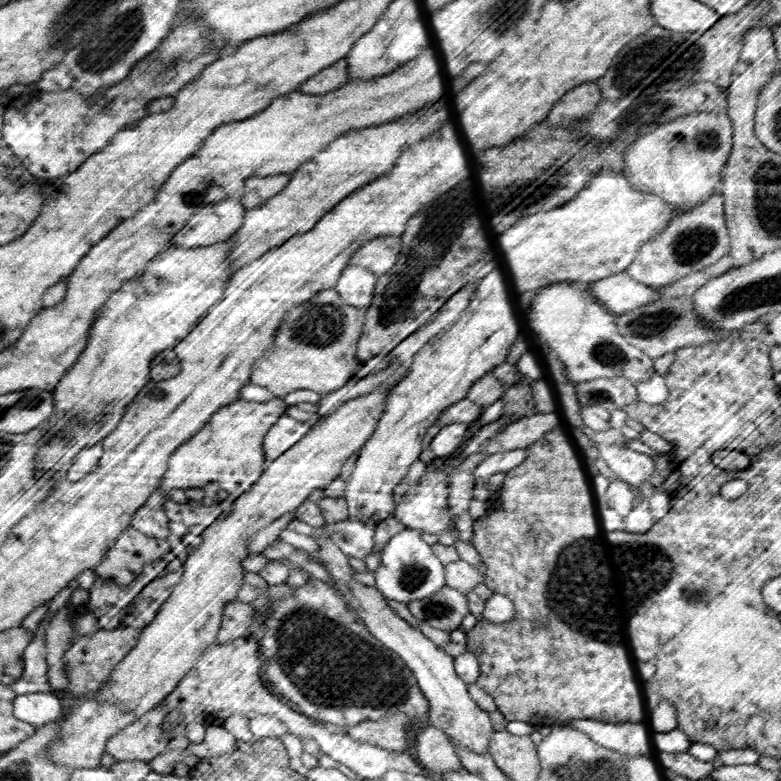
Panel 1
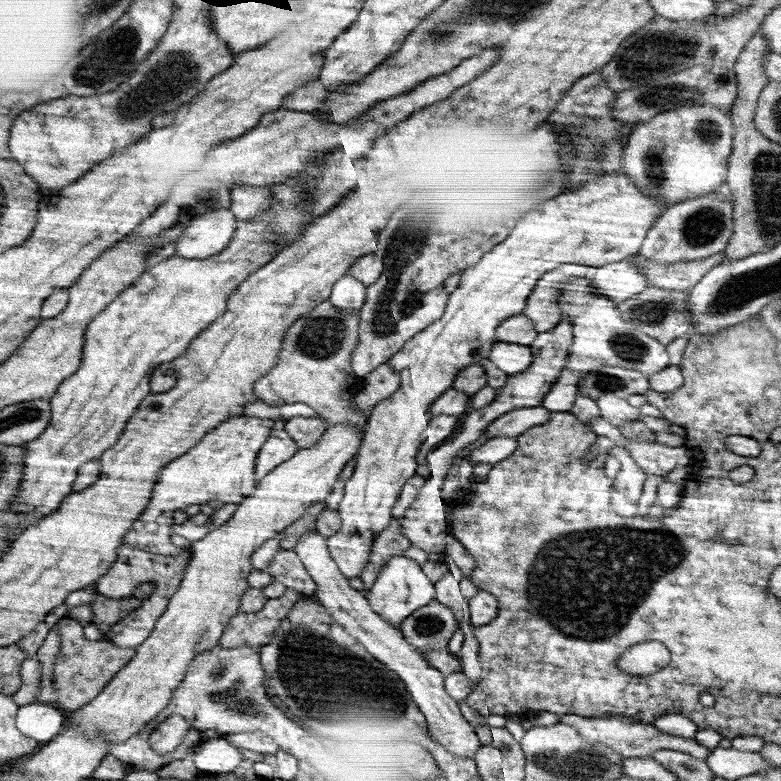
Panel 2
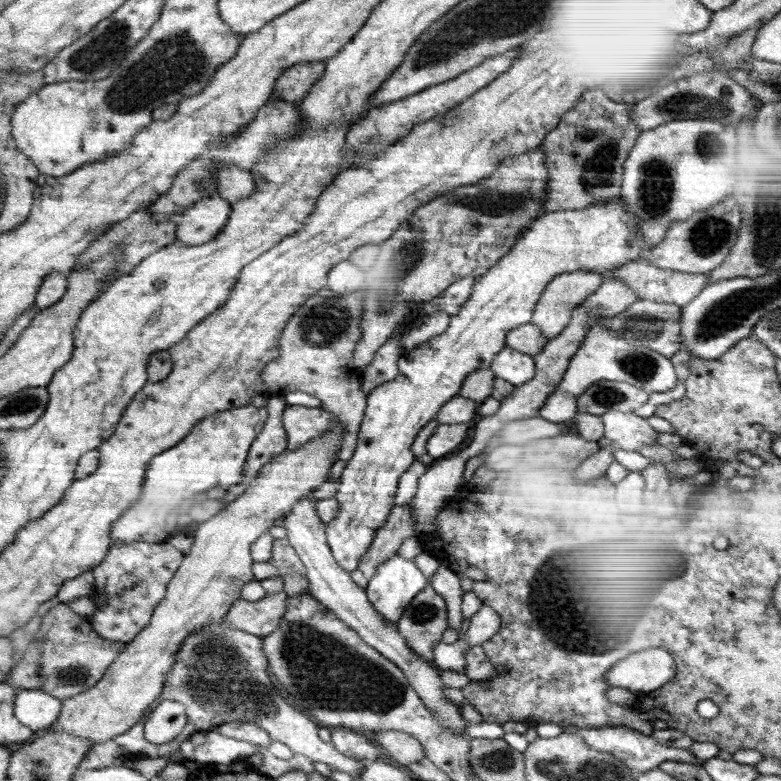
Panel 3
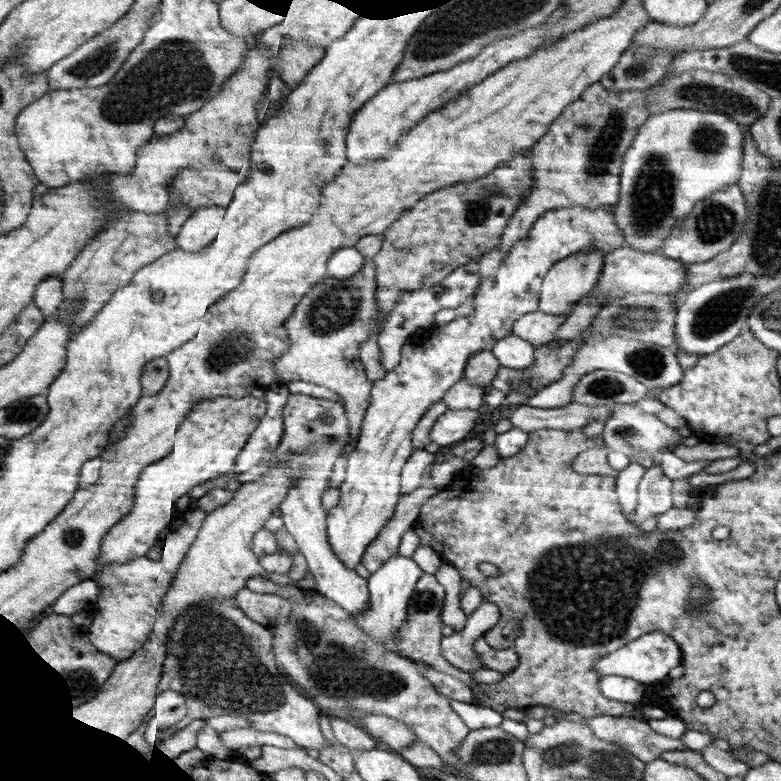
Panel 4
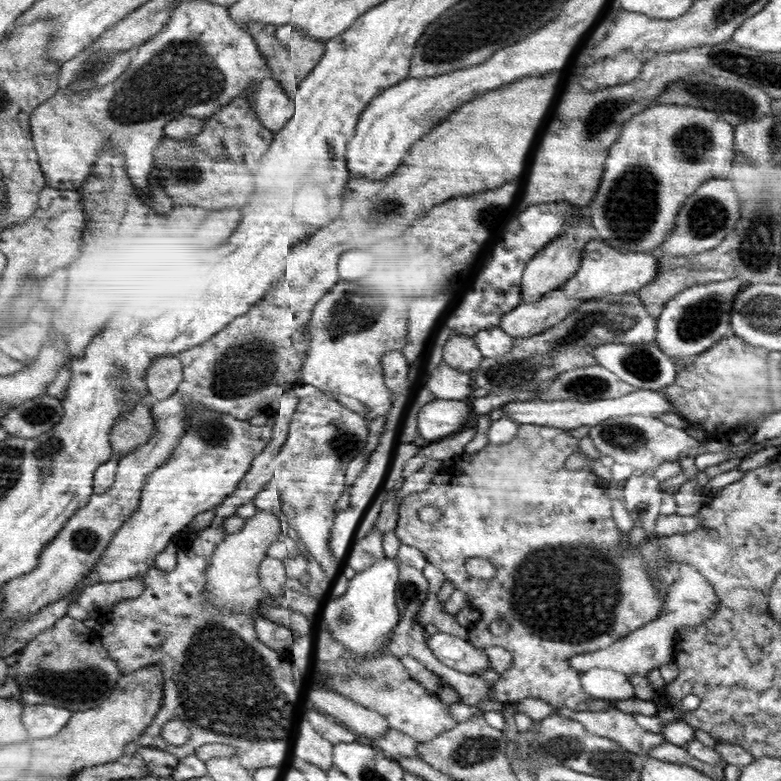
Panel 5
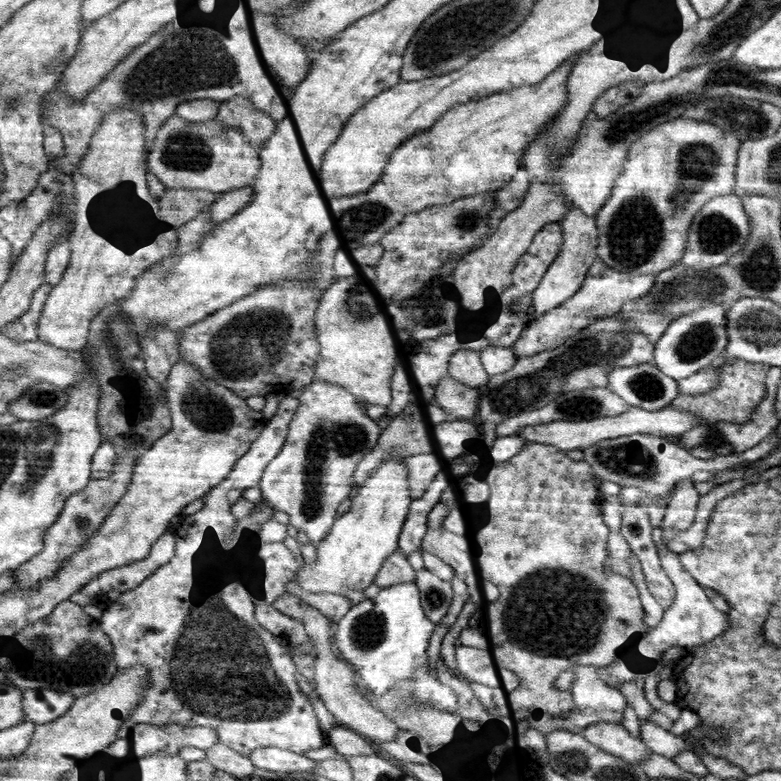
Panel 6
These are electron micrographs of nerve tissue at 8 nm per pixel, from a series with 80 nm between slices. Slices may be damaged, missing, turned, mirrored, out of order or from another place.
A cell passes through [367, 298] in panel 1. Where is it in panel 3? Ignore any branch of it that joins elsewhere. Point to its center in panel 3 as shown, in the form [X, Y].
[346, 278]

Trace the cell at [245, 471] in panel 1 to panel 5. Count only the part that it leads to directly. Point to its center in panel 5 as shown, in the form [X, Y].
[220, 450]

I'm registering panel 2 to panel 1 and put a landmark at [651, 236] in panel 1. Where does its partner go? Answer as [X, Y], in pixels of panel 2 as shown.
[659, 222]

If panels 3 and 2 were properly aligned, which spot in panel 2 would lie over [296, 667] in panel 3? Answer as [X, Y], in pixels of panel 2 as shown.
[299, 678]

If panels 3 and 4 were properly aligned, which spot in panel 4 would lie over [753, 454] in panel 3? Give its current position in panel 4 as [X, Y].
[755, 444]

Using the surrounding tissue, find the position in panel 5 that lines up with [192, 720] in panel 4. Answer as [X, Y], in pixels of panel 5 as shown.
[202, 745]

